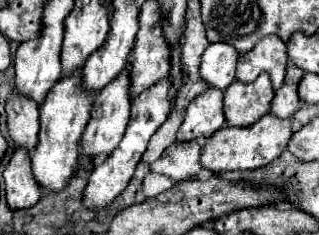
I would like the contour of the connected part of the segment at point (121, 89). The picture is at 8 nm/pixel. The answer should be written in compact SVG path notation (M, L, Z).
M126 68L114 84L108 84L102 92L96 94L94 98L94 108L92 108L92 118L82 134L82 152L88 156L100 156L100 154L110 154L118 142L124 136L124 130L130 122L130 106L132 106L132 96L130 96L130 70Z

